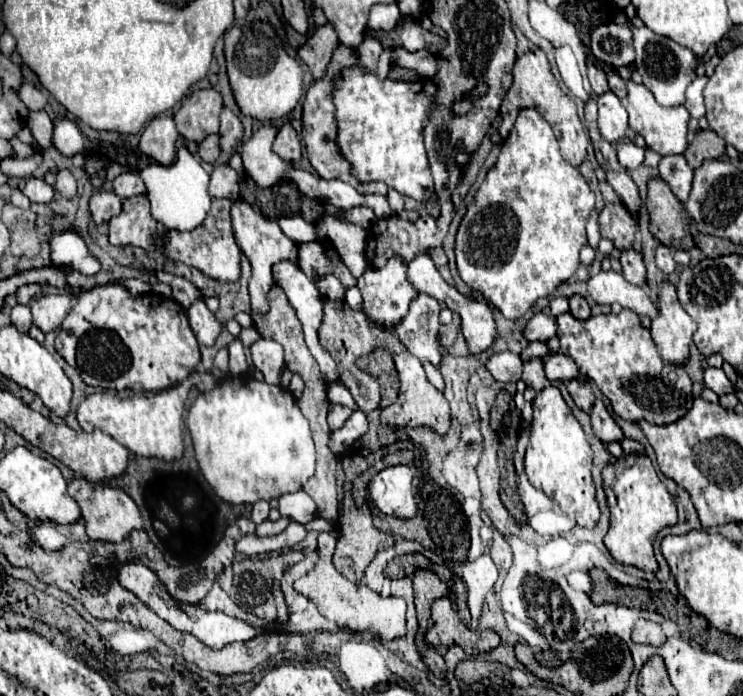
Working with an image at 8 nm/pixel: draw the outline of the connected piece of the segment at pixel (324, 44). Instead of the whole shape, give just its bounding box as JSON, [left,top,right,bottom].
[298,23,338,79]

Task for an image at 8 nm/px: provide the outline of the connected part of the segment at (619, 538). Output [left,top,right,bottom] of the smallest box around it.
[602,455,678,571]

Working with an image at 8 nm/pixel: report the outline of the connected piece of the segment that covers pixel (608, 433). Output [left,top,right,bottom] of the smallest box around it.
[590,401,624,443]

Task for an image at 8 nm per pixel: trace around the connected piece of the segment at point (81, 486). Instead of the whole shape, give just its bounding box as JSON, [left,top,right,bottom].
[68,477,142,543]

